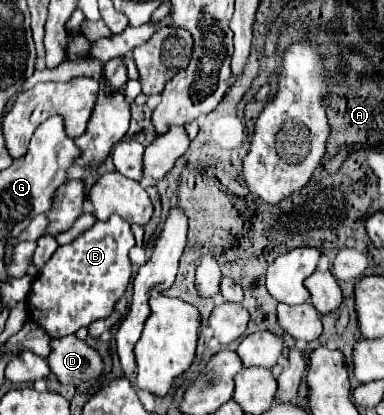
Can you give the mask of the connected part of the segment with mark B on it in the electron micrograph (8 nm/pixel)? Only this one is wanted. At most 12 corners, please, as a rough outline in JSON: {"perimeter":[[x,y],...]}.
{"perimeter":[[98,221],[38,271],[28,315],[64,337],[114,311],[130,223]]}

